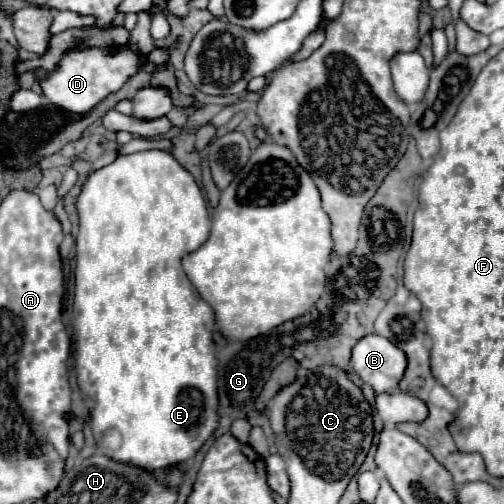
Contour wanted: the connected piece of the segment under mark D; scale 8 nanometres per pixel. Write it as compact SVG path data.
M72 46L64 52L62 60L54 66L54 70L40 78L40 88L44 96L54 104L74 114L86 114L108 94L120 90L128 78L132 78L140 70L140 56L130 46L120 46L112 52L100 48L78 48Z

